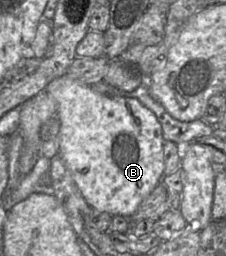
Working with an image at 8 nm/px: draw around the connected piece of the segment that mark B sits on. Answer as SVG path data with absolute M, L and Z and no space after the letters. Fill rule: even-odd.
M68 74L53 79L45 89L55 100L60 121L59 155L91 208L112 216L131 217L162 181L164 152L162 126L156 115L137 98L107 96Z

